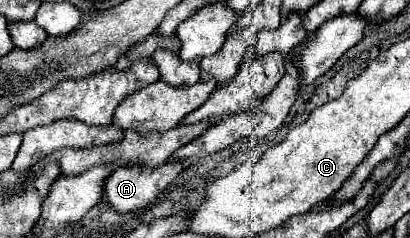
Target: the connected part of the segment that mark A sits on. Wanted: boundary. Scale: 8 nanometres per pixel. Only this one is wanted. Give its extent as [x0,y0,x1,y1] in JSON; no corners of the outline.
[103,163,183,213]

